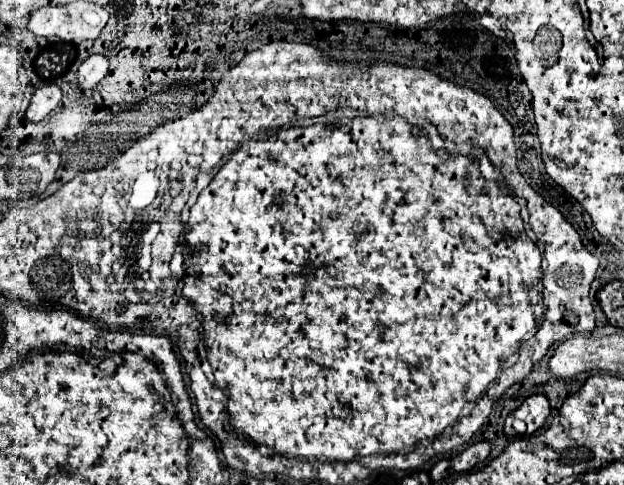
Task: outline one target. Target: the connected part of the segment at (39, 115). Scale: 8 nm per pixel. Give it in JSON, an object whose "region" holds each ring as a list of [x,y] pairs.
{"region":[[[55,83],[41,85],[31,97],[31,103],[27,109],[27,119],[33,123],[45,119],[61,103],[61,97],[63,97],[63,91]]]}

